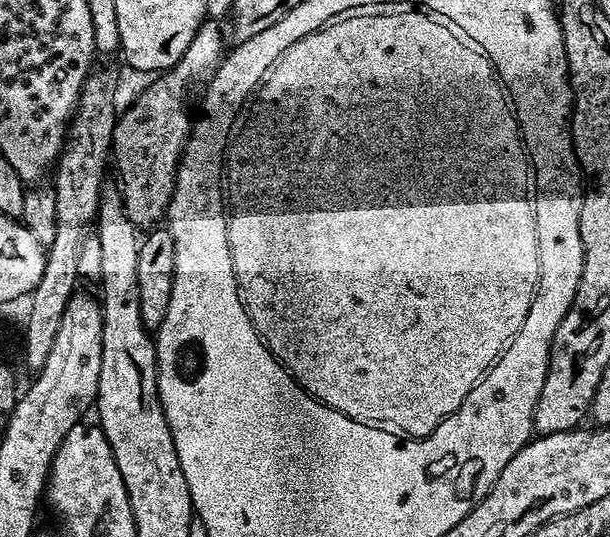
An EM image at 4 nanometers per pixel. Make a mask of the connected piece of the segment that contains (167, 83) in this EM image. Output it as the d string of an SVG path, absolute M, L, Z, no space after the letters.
M205 21L194 40L190 40L190 48L186 48L182 60L171 70L153 77L153 82L137 96L136 103L117 117L110 158L120 177L118 185L124 198L124 210L137 228L151 227L165 217L176 187L180 155L194 125L193 115L188 115L188 89L196 81L207 83L216 73L226 53L224 38L226 42L225 31L224 34L220 31L218 23Z

